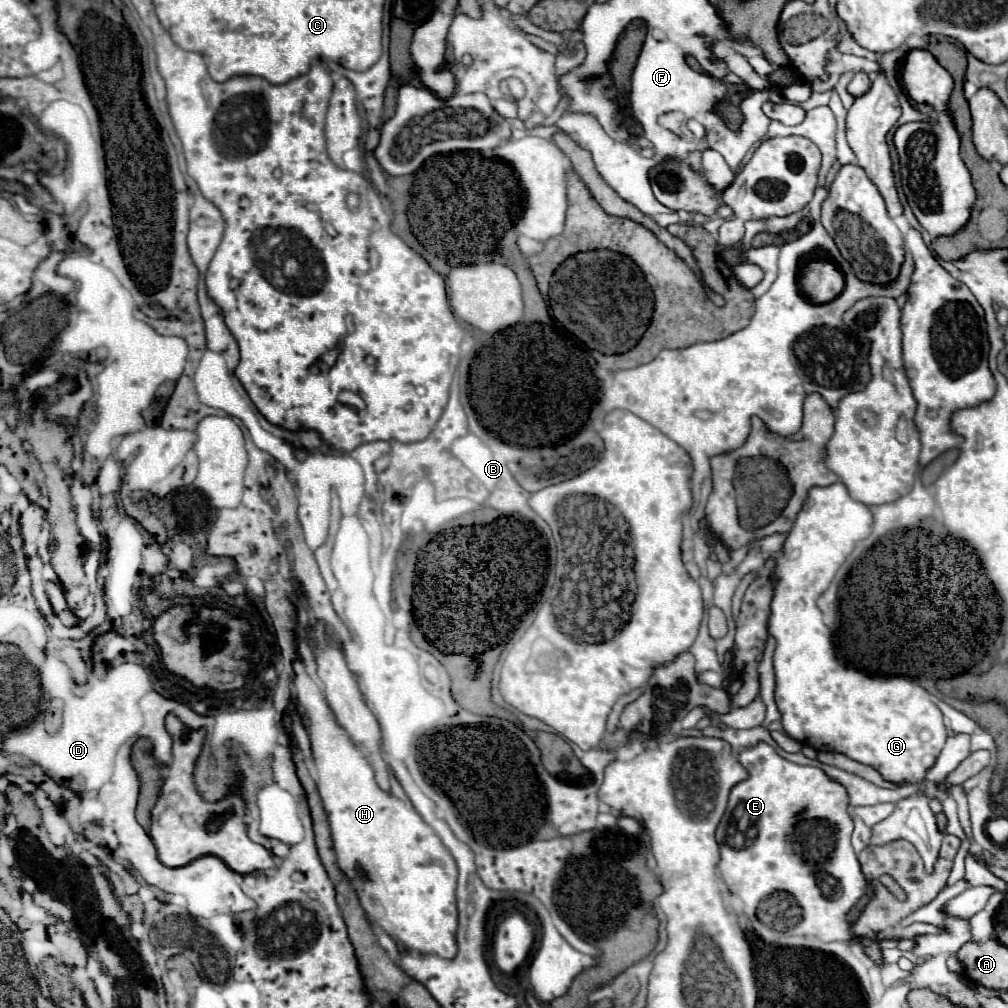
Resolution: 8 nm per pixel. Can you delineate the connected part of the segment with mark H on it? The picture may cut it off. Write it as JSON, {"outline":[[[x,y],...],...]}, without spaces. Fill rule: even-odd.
{"outline":[[[299,659],[293,663],[295,669],[295,699],[305,707],[309,717],[309,735],[311,751],[317,767],[317,789],[331,825],[333,849],[337,855],[339,869],[347,875],[353,889],[357,891],[359,903],[365,909],[365,915],[371,925],[377,925],[385,931],[395,943],[403,949],[417,951],[419,955],[437,955],[445,961],[455,959],[457,955],[457,867],[449,851],[443,847],[433,829],[421,819],[421,815],[409,807],[405,801],[381,791],[375,783],[375,773],[367,763],[363,751],[347,739],[345,731],[333,721],[327,703],[323,701],[317,685],[305,671],[305,663]]]}

